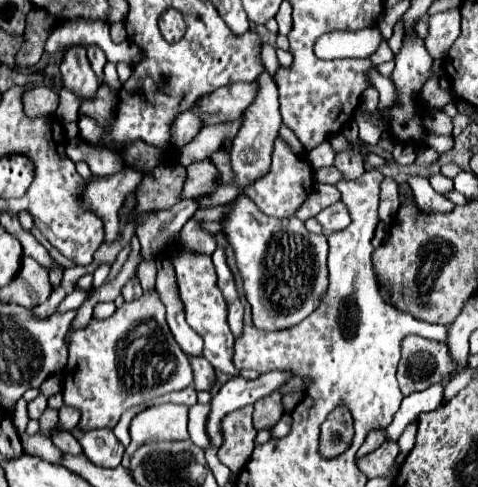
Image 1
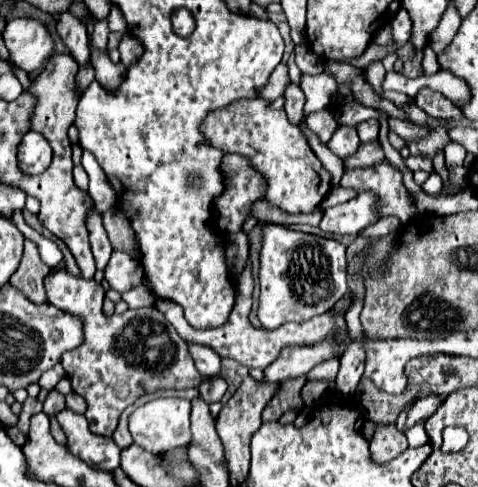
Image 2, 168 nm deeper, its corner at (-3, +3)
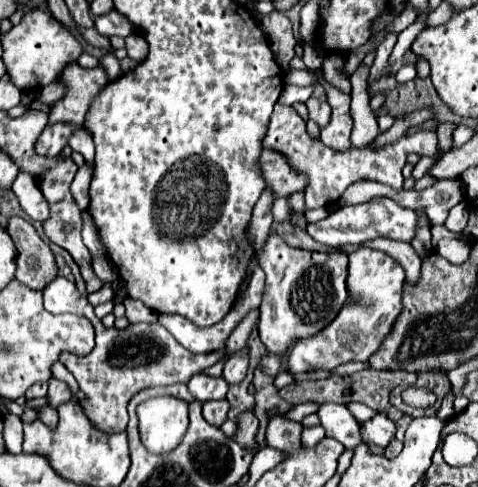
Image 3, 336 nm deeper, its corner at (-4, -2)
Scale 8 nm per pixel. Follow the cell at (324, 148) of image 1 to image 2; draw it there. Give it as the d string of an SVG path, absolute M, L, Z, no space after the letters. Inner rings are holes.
M325 108L321 112L309 114L307 116L307 126L309 126L309 130L313 130L319 136L321 144L327 146L329 140L331 140L331 136L333 136L333 132L339 126L337 118L335 118L335 110L333 108Z

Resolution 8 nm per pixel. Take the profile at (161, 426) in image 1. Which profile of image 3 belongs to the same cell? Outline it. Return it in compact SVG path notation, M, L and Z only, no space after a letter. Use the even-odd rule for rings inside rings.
M154 397L138 405L140 439L152 453L170 453L188 429L188 403L178 397Z

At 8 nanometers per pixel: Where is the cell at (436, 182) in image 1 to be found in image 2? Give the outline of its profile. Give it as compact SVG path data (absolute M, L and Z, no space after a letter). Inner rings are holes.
M431 172L431 176L427 178L427 182L425 182L421 188L427 190L427 194L437 194L437 192L441 190L441 184L443 184L441 176L439 176L437 172Z

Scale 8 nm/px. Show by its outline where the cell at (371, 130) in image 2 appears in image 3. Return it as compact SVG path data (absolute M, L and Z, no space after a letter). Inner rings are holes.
M360 63L356 73L350 77L350 83L352 83L350 109L352 109L352 119L354 119L354 129L352 129L352 137L350 137L352 147L366 147L380 135L376 117L370 109L368 75L370 75L370 67Z

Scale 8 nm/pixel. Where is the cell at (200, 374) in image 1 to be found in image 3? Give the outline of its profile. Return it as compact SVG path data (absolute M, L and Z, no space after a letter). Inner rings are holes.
M210 401L208 405L202 405L202 411L204 411L204 419L214 425L214 427L222 427L222 423L226 421L226 415L228 415L228 401Z

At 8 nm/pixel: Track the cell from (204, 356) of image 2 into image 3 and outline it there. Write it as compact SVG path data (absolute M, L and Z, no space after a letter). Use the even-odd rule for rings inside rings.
M200 373L188 381L188 391L196 401L206 403L214 399L224 399L228 393L228 383L222 377L208 377Z

